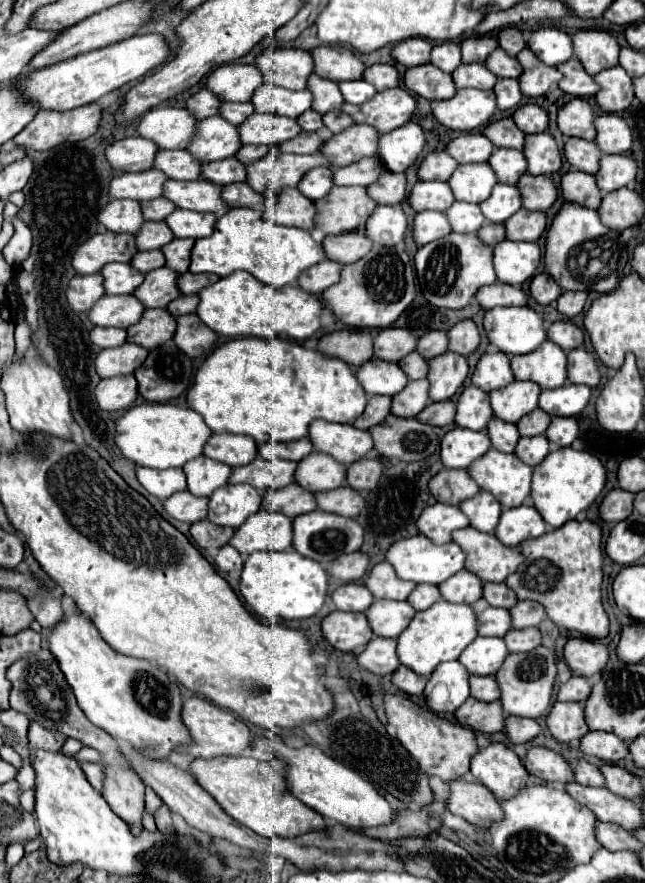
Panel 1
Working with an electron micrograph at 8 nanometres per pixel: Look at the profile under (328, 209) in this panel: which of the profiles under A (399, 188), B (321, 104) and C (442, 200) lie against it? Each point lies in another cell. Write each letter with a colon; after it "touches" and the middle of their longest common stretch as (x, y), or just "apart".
A: touches (370, 197)
B: apart
C: apart

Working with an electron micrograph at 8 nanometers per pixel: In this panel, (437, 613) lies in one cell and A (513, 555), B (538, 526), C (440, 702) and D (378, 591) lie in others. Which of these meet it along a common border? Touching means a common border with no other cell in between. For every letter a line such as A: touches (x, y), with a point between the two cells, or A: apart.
A: apart
B: apart
C: touches (443, 662)
D: apart

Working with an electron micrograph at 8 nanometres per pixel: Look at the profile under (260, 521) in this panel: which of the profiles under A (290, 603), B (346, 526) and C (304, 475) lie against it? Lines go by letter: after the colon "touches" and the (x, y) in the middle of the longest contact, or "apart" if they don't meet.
A: touches (275, 550)
B: touches (293, 532)
C: apart

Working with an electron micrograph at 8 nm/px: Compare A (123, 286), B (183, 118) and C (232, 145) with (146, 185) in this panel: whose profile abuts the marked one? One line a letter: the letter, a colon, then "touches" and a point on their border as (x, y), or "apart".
A: apart
B: apart
C: apart

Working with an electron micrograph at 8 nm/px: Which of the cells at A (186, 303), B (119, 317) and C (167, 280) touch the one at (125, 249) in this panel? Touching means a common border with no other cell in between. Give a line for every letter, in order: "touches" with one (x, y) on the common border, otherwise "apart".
A: apart
B: apart
C: apart

